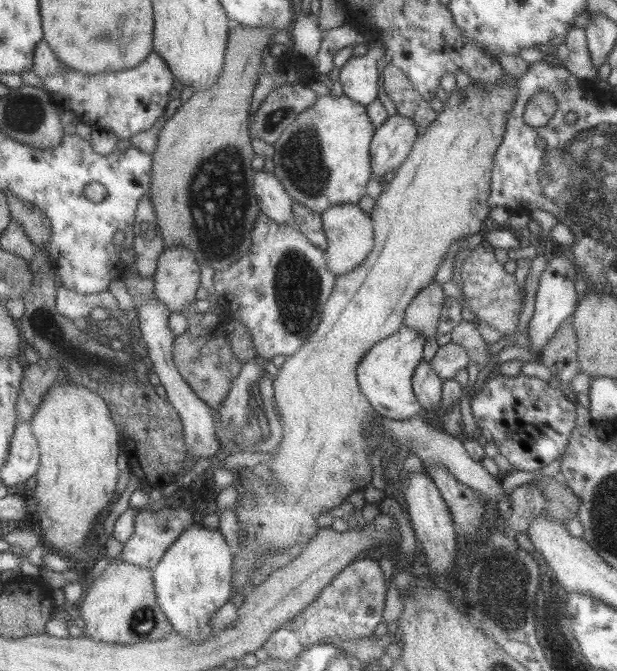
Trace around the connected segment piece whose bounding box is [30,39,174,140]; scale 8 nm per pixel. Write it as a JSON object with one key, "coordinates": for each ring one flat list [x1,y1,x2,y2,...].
{"coordinates":[[41,39,33,49,31,71,41,80,49,96,63,106,66,113,74,114,78,119,85,120,91,131,111,132,117,139,131,139,131,136,147,131,162,116,165,106,169,100,168,93,173,88,172,74,164,60,156,53,151,52,133,68,97,72,87,74,69,68,63,64,51,50,51,47]]}

